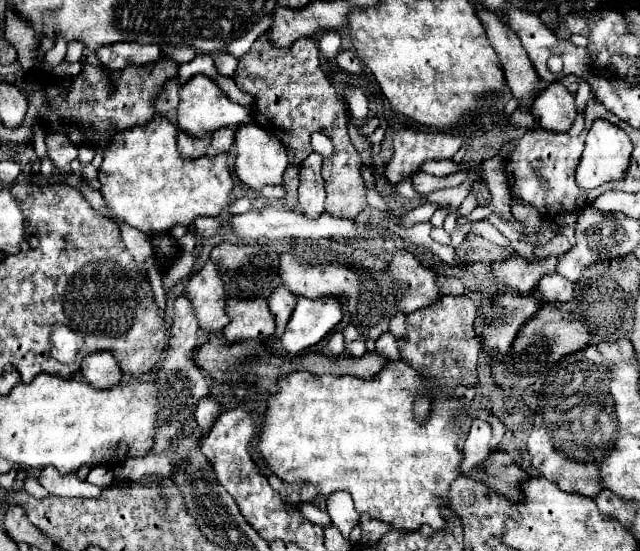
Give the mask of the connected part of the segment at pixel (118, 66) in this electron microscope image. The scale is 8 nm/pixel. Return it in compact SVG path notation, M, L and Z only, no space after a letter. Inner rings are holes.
M115 43L97 49L95 53L101 65L109 71L123 71L131 65L149 65L157 63L163 57L159 45L139 45L139 43Z

